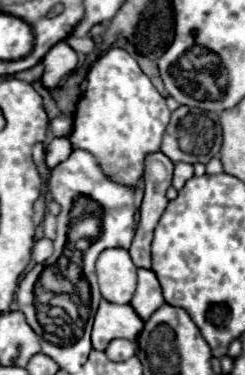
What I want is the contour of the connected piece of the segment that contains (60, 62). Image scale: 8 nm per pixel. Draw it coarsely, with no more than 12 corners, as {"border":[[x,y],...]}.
{"border":[[66,40],[44,56],[42,86],[58,86],[76,68],[78,54]]}

